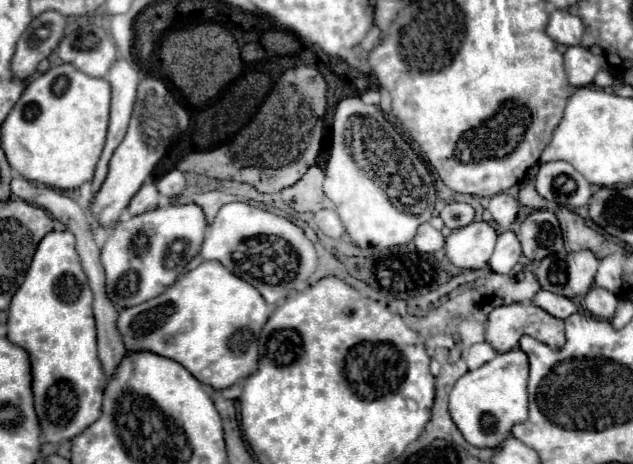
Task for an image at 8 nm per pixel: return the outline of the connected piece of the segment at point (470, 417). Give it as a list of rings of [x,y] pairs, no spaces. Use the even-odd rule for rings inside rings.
[[[510,350],[504,354],[496,354],[494,360],[486,362],[478,370],[466,372],[462,378],[456,380],[450,392],[450,416],[458,426],[460,434],[476,448],[498,448],[504,438],[510,434],[512,426],[528,420],[528,358],[522,350]]]

